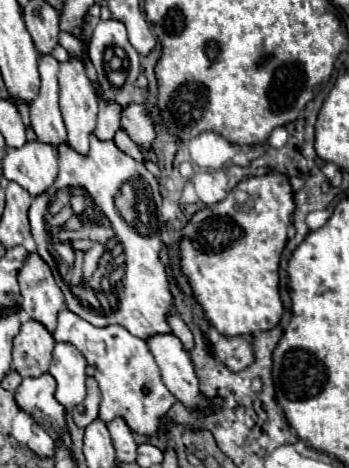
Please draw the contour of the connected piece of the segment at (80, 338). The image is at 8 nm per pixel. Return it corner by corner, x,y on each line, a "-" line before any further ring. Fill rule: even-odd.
68,308
58,312
58,326
54,330
54,338
56,342
74,344
82,352
82,356
88,360
88,364
94,364
94,380
98,382
102,392
100,418
104,422
110,422
110,418
116,418
118,414
122,414
122,418
126,418
132,432
156,434
160,418
172,408
176,398
162,384
154,356
150,354
142,338
132,336
128,330
116,324
96,328
84,318
80,318
78,314
70,312
-
144,386
150,390
150,394
142,392

